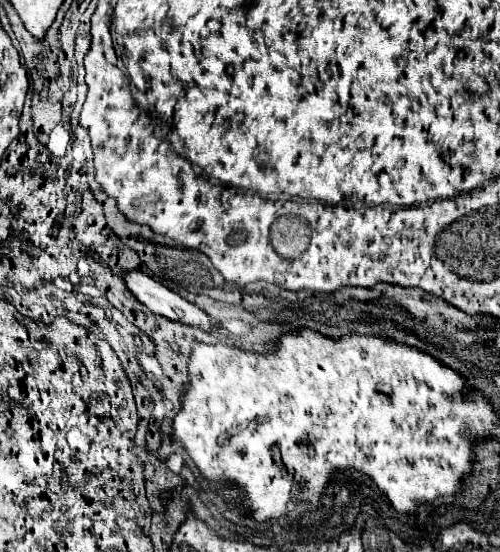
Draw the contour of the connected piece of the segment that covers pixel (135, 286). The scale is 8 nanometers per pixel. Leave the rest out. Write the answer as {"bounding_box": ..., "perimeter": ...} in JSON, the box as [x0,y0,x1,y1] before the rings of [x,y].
{"bounding_box":[123,271,213,331],"perimeter":[[[125,271],[123,283],[139,303],[143,303],[147,309],[151,309],[157,315],[163,315],[167,319],[181,321],[187,325],[195,325],[205,331],[213,327],[205,311],[201,311],[199,307],[183,299],[179,293],[167,289],[165,285],[161,285],[159,281],[155,281],[143,271]]]}

